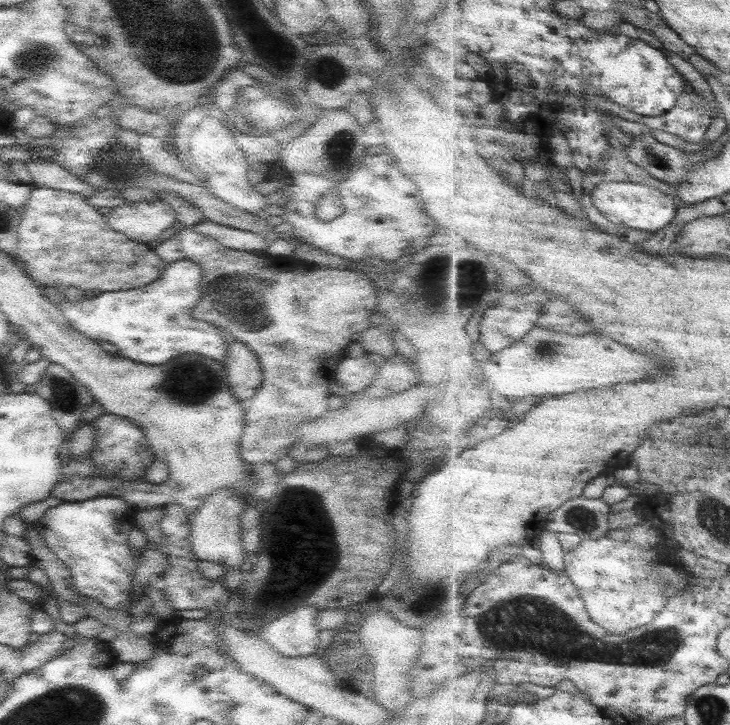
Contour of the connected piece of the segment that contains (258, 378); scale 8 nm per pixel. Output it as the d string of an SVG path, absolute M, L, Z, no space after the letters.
M230 338L225 364L228 368L230 390L240 401L252 398L261 385L264 370L258 355L244 342Z

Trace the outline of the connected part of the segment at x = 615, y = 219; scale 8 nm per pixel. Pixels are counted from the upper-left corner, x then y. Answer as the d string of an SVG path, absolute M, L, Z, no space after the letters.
M624 181L601 182L591 192L591 200L596 209L613 223L644 230L649 234L656 234L659 230L670 226L675 221L680 207L674 196L666 194L658 187Z

